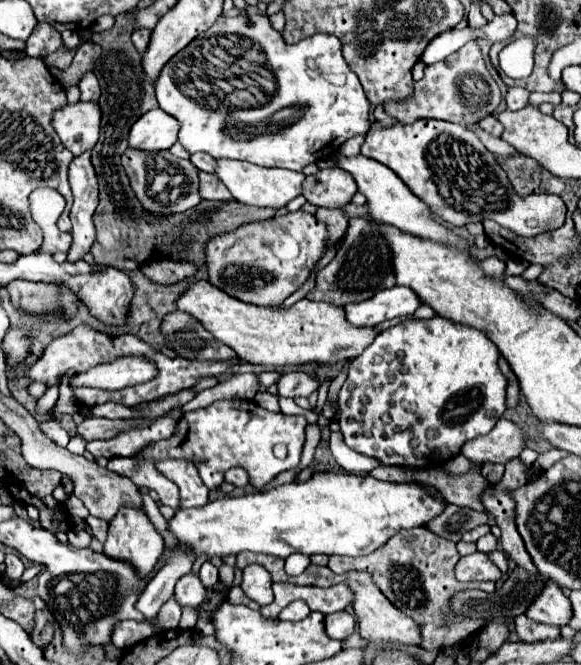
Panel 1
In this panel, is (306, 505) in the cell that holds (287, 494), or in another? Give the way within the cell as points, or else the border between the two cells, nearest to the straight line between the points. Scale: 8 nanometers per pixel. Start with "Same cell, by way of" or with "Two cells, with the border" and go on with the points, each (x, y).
Same cell, by way of (297, 500)

